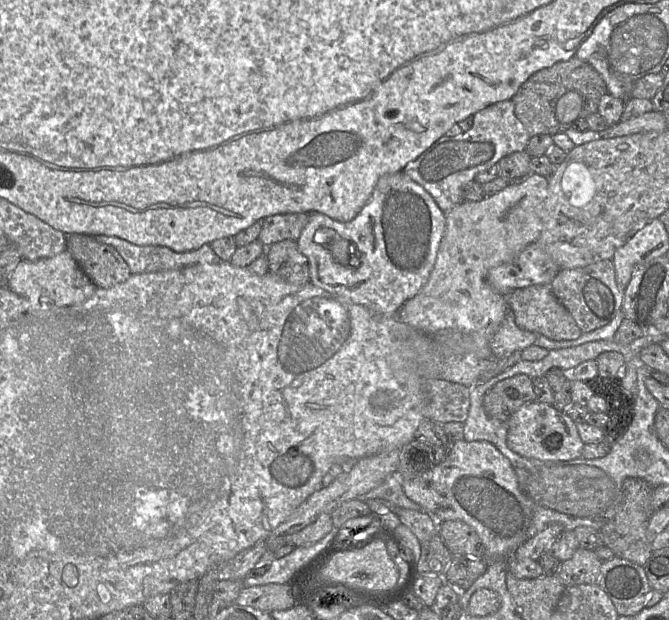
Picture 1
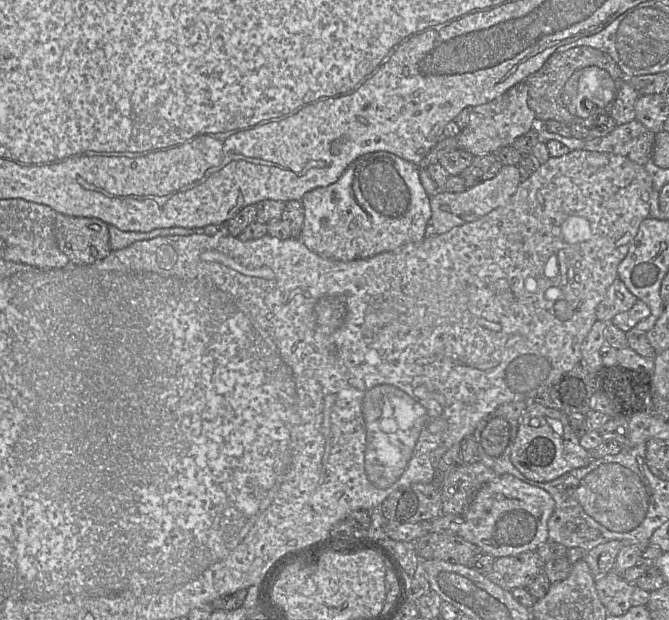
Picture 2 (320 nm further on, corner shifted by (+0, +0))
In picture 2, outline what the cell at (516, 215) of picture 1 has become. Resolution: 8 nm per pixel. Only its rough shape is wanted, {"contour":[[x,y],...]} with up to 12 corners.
{"contour":[[517,165],[463,192],[430,199],[429,233],[443,234],[504,205],[522,180]]}

